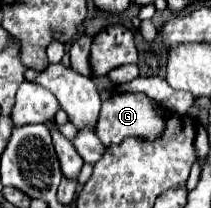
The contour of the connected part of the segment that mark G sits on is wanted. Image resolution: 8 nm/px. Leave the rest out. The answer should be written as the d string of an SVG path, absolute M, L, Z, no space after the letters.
M121 93L111 97L101 105L101 113L96 124L96 133L106 147L117 145L128 137L141 137L141 139L157 139L163 133L165 121L163 111L155 101L151 101L143 93Z

